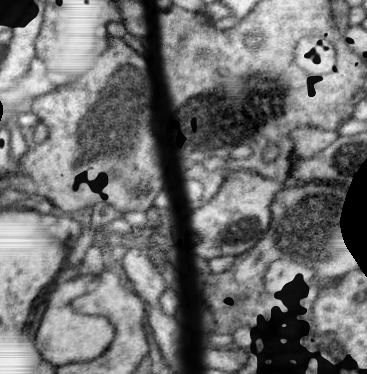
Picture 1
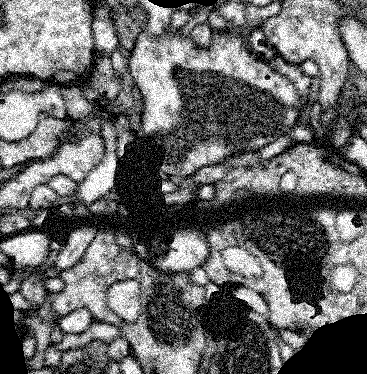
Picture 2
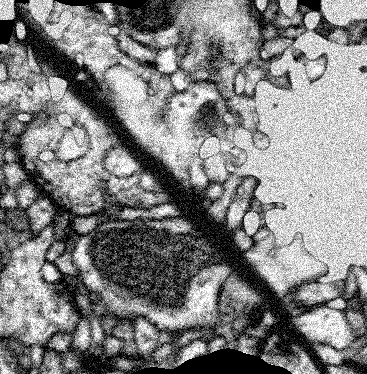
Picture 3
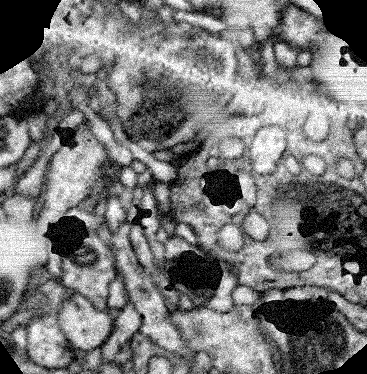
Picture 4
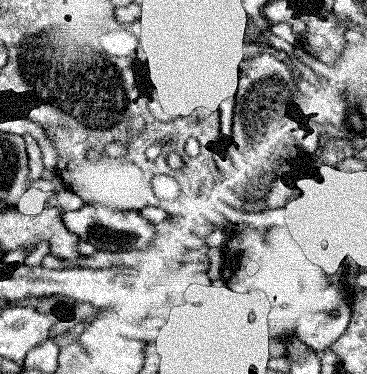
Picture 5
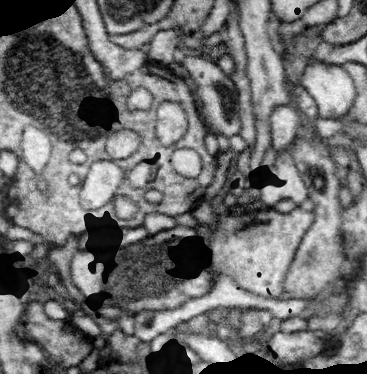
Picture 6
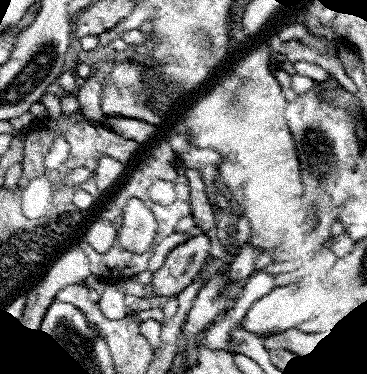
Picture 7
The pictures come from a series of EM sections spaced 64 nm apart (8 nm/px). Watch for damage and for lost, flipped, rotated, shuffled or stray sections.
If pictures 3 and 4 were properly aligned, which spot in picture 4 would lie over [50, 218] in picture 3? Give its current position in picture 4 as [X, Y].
[273, 55]

